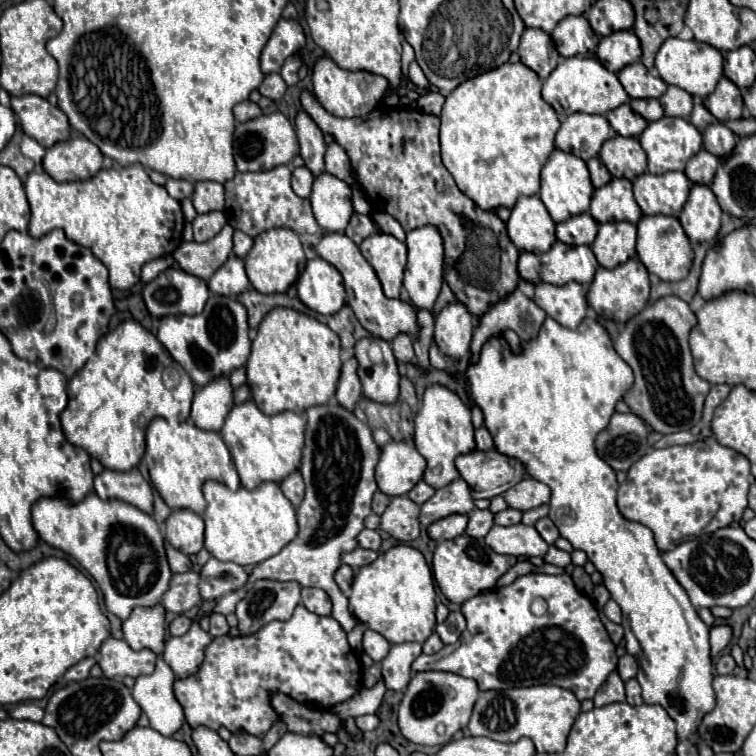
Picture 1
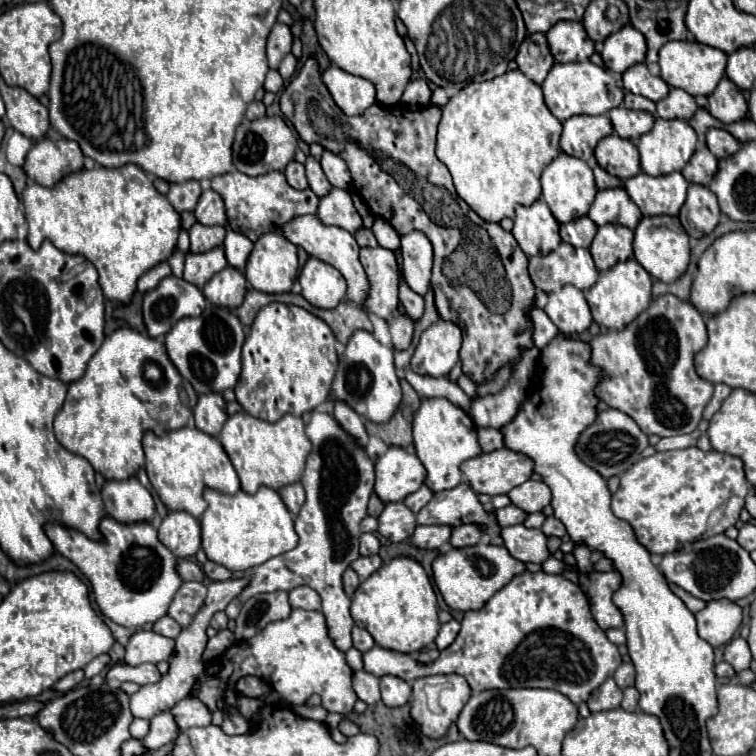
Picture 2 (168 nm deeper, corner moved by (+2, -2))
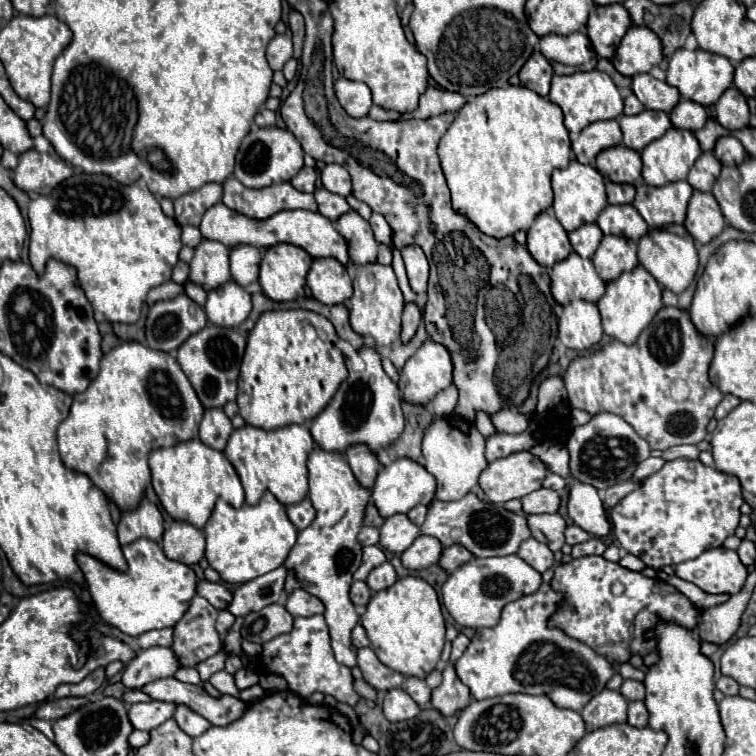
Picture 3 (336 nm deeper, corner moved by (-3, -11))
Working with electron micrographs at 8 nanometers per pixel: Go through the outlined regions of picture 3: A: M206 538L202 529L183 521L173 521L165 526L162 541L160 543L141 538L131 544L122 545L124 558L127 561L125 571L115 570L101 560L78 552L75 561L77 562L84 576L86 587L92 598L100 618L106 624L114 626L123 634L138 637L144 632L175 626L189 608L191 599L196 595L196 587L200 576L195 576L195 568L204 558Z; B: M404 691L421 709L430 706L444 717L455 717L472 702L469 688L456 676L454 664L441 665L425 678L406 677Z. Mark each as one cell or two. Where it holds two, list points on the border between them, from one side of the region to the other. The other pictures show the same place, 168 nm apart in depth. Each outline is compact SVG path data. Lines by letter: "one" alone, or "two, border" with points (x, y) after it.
A: two, border (160, 543), (159, 546), (162, 551), (170, 559), (176, 559), (192, 567)
B: two, border (441, 666), (441, 681), (430, 692), (429, 705)

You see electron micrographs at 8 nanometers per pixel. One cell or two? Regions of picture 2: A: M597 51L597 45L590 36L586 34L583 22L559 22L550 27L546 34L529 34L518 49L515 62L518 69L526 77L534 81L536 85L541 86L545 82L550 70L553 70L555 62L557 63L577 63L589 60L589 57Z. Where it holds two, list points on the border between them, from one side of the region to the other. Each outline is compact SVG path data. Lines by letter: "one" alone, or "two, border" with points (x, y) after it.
A: two, border (545, 34), (549, 52), (555, 61)

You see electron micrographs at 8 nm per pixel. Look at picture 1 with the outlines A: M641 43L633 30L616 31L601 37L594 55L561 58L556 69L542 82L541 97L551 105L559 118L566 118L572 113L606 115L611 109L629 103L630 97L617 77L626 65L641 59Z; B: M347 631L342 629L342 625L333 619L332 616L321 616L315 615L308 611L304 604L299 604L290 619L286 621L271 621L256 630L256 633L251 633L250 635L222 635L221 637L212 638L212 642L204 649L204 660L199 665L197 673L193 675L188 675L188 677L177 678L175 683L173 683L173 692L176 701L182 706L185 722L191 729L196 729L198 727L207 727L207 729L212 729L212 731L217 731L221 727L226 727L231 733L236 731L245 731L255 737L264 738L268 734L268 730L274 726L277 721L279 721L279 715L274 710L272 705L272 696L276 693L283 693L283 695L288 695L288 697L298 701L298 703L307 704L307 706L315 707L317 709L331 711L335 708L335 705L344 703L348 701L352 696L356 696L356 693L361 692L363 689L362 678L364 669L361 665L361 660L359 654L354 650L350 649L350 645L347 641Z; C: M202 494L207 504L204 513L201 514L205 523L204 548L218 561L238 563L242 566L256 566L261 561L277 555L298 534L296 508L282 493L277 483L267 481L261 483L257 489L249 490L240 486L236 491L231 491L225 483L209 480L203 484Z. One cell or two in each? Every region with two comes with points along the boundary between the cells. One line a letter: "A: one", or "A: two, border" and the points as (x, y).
A: two, border (593, 56), (611, 72), (616, 74)
B: one
C: one

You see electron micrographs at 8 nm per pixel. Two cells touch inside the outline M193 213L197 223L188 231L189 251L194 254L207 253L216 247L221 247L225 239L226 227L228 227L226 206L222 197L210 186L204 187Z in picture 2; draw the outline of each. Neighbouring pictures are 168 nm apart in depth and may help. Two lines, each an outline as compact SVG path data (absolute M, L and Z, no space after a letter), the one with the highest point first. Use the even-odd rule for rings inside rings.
M210 186L204 187L193 213L197 222L201 223L201 225L221 225L222 227L228 227L228 217L224 201Z
M195 223L189 229L190 249L189 251L198 253L207 253L216 247L221 247L225 239L226 227L221 225L201 225Z

